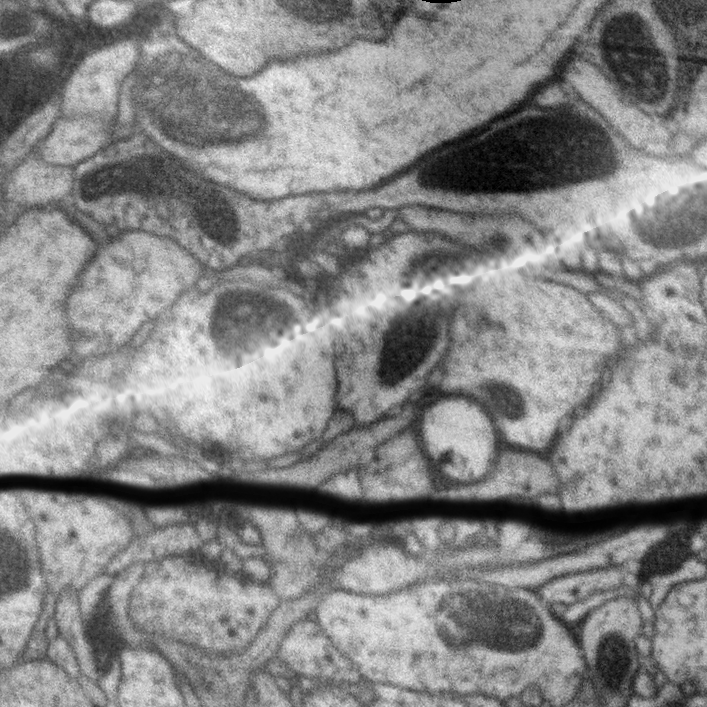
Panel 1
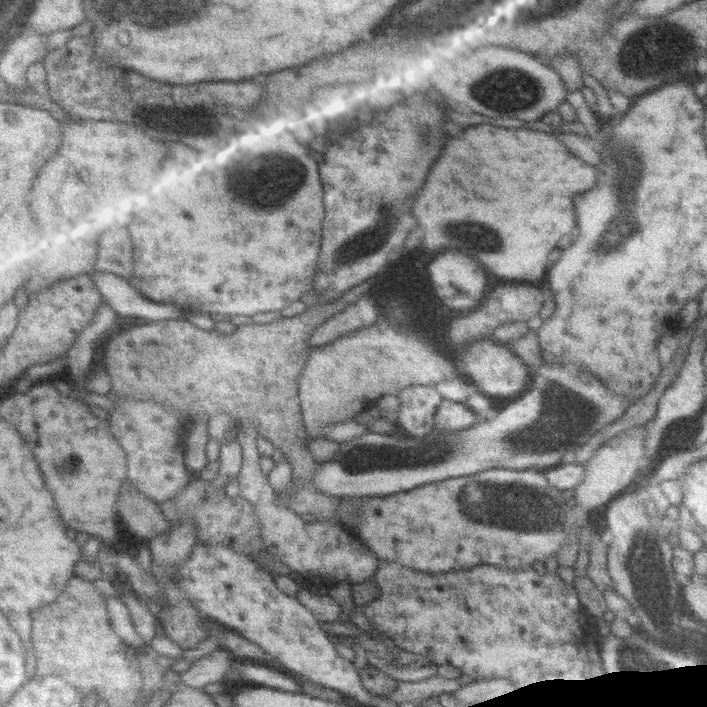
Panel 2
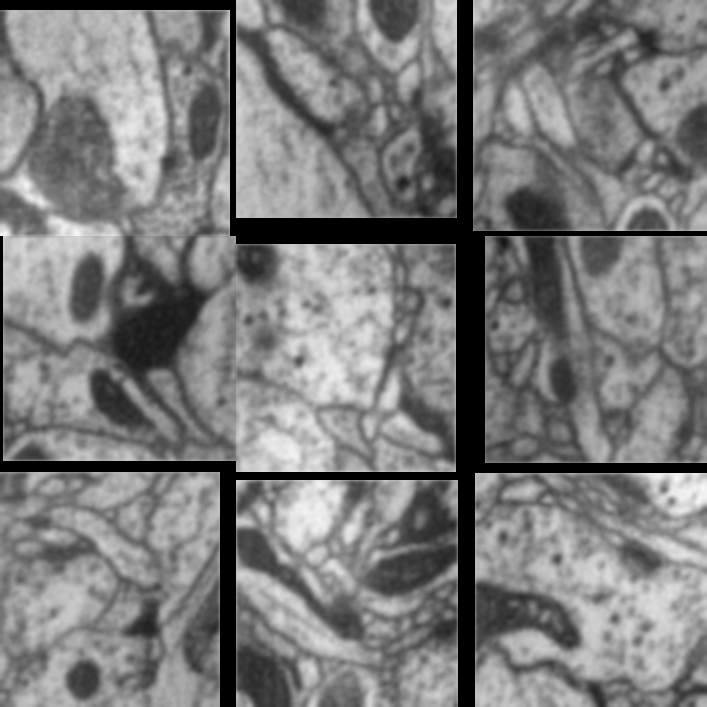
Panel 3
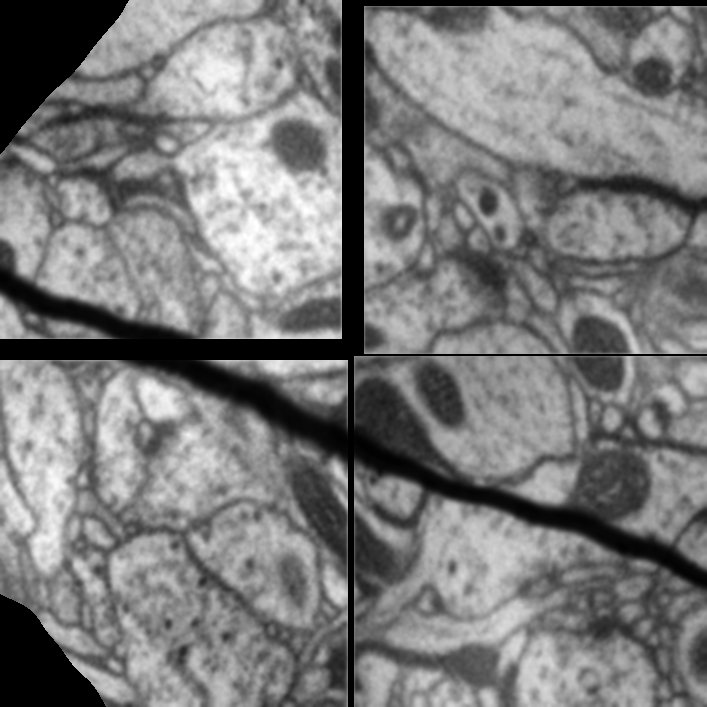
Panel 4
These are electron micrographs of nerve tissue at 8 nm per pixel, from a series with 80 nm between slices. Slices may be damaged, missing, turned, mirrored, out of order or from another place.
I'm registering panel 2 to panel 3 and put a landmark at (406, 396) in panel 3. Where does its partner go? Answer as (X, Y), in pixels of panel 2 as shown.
(132, 320)

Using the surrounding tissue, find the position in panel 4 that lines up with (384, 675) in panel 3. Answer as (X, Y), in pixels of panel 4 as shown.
(284, 647)

